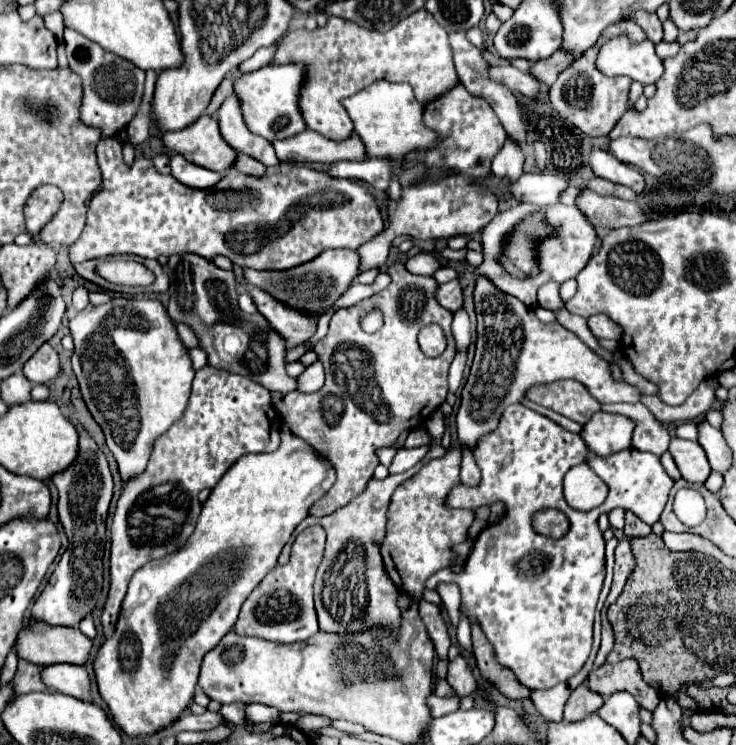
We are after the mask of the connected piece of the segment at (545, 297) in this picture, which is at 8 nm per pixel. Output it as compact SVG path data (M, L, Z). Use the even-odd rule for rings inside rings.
M544 284L540 290L538 290L538 304L546 310L552 310L552 312L558 312L560 308L564 308L564 302L560 298L560 286L558 284Z

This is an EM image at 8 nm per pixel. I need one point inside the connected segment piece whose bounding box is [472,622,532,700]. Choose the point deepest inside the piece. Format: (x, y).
(502, 679)

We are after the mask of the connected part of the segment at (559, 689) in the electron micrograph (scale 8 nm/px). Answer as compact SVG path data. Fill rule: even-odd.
M592 658L586 662L586 666L578 674L574 674L566 682L558 684L558 686L554 686L550 690L534 690L532 692L532 702L540 710L540 714L546 716L546 718L550 718L550 720L560 722L566 700L586 680L586 676L590 674L590 670L592 670Z

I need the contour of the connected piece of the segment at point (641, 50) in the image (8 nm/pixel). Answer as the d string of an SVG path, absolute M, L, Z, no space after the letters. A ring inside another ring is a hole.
M628 36L606 40L596 58L598 70L604 76L628 76L640 84L654 84L662 72L662 58L654 52L654 42L634 42Z

